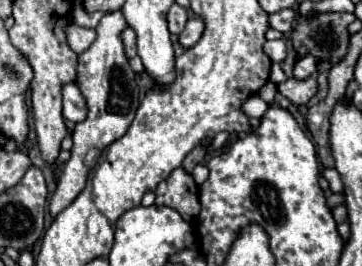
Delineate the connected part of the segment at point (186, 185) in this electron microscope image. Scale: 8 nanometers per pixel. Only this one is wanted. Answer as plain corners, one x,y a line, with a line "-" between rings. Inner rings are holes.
175,169
165,181
161,181
155,195
155,205
175,209
185,221
193,221
199,215
199,187
183,169

